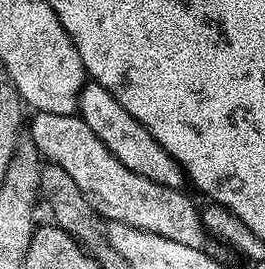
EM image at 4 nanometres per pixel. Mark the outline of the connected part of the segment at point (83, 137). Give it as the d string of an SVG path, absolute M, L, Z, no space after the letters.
M34 112L32 118L34 121L31 124L29 121L28 136L38 147L39 157L60 166L76 182L100 217L115 224L127 224L160 234L160 238L172 238L172 242L180 242L184 246L203 247L202 217L199 209L194 209L193 202L185 196L185 191L160 186L160 182L152 182L128 170L128 166L110 153L108 146L88 130L77 114L65 116Z

